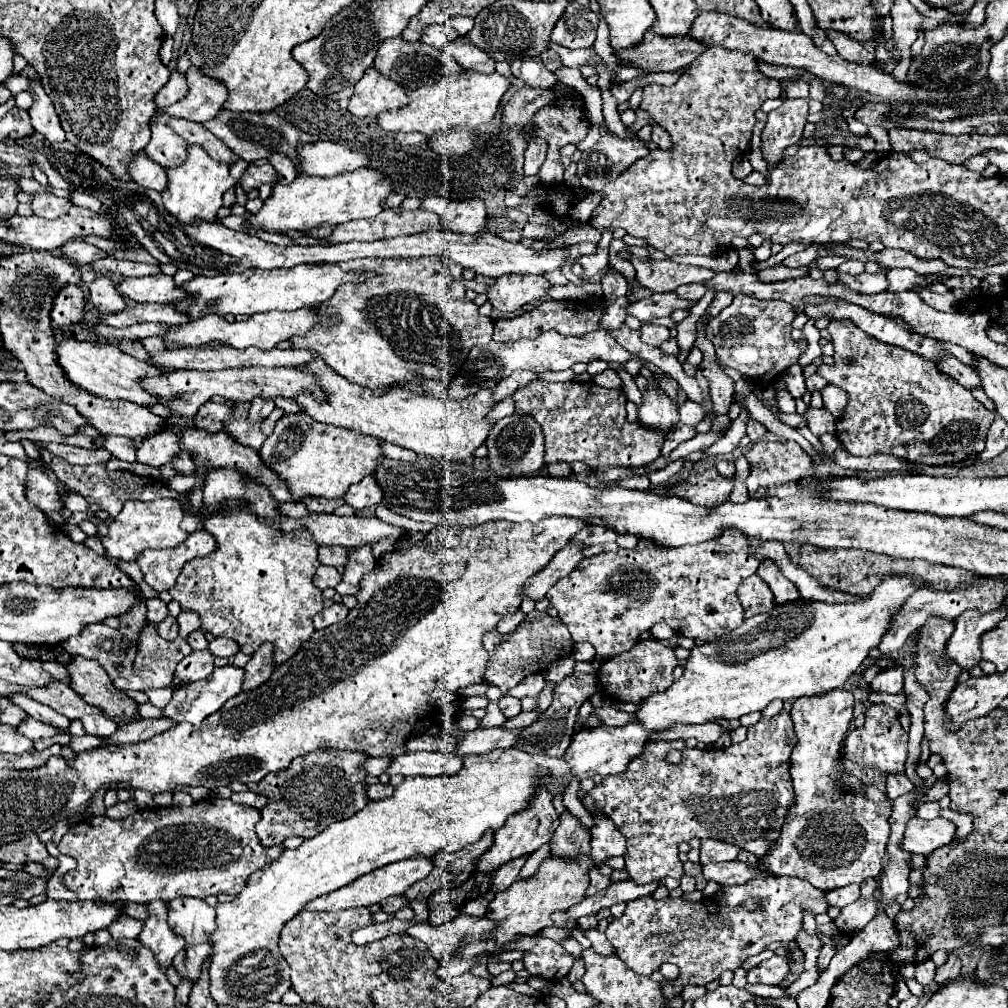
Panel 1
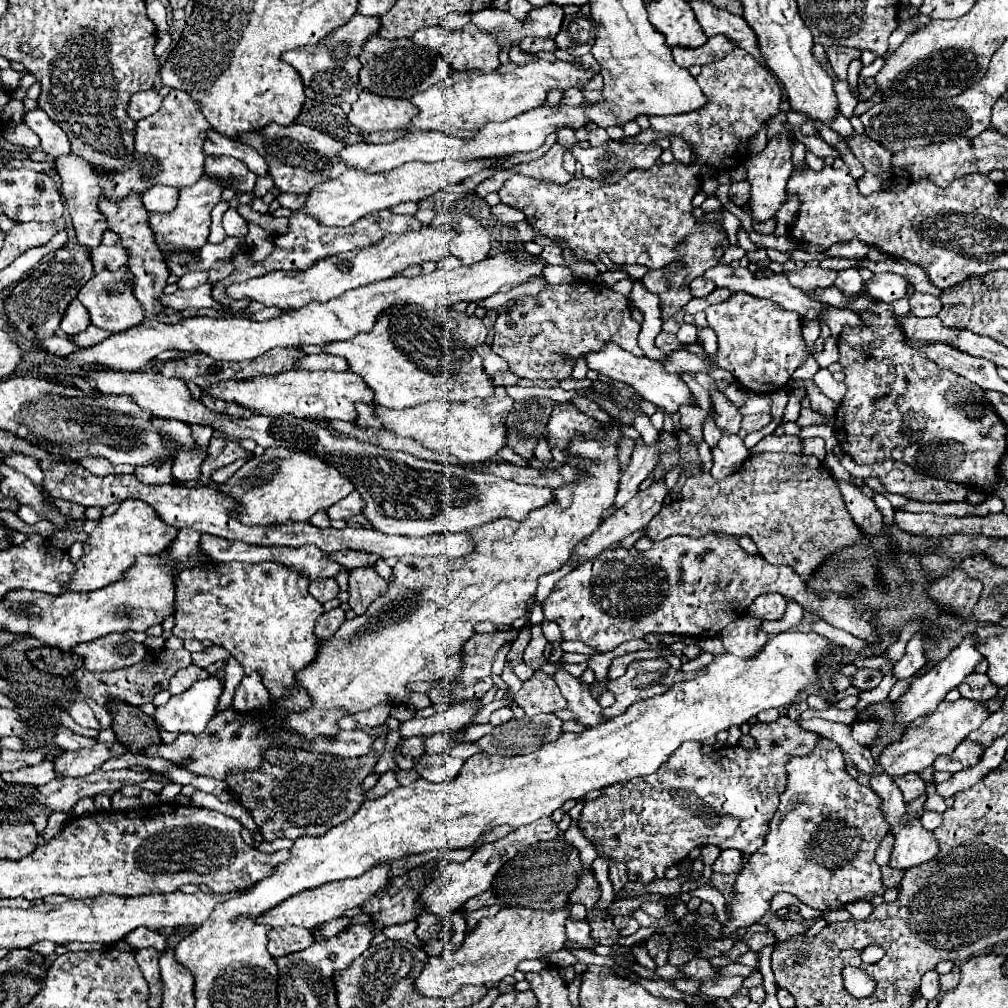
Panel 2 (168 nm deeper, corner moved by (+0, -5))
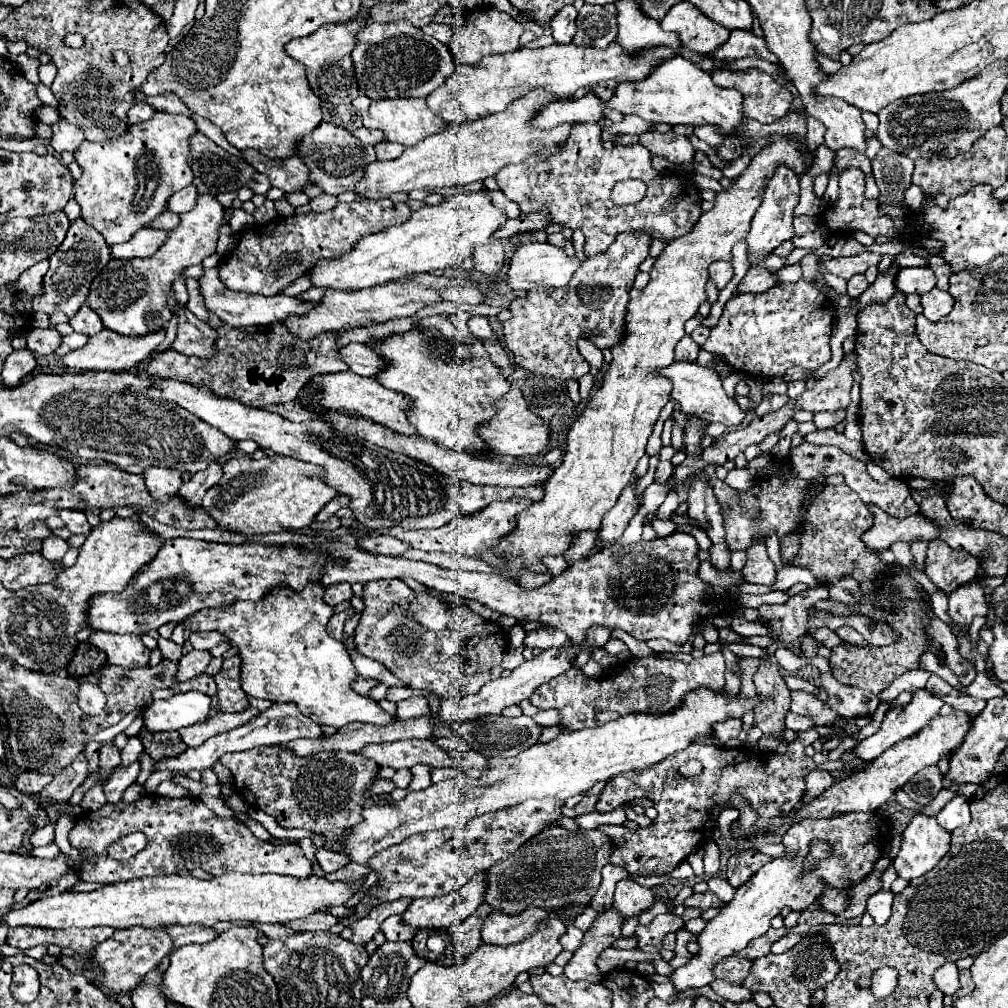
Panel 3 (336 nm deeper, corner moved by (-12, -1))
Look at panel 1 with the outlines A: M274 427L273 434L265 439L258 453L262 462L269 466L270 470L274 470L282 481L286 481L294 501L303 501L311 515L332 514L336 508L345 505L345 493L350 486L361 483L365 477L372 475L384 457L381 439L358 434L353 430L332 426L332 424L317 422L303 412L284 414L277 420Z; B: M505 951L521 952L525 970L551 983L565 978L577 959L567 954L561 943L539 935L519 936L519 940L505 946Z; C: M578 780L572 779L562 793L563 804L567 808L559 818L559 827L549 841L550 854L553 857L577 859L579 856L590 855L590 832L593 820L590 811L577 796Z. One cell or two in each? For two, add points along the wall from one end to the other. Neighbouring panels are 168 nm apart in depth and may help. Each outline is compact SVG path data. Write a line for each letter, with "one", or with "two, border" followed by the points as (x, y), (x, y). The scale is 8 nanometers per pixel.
A: two, border (343, 497), (306, 496), (303, 500)
B: one
C: two, border (566, 810), (578, 819), (588, 829)

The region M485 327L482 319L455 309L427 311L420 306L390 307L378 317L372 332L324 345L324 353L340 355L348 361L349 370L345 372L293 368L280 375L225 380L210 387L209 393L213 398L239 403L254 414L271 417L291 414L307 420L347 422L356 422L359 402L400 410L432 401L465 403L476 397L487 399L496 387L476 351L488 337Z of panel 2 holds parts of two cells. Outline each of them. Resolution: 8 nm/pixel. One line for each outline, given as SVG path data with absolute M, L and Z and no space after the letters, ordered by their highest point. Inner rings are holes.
M400 305L390 307L378 317L372 332L358 333L346 341L324 345L324 353L340 355L348 361L349 370L361 377L370 390L374 391L374 404L388 409L408 409L442 401L444 403L465 403L476 397L487 399L496 389L493 378L489 378L482 367L482 358L476 348L488 337L488 330L477 316L467 316L455 309L427 311L420 306Z
M295 370L281 372L280 375L257 376L247 380L225 380L210 387L213 398L239 403L254 414L282 417L291 414L294 417L310 420L340 420L356 422L357 403L374 405L374 391L367 383L352 371L338 372L330 370Z

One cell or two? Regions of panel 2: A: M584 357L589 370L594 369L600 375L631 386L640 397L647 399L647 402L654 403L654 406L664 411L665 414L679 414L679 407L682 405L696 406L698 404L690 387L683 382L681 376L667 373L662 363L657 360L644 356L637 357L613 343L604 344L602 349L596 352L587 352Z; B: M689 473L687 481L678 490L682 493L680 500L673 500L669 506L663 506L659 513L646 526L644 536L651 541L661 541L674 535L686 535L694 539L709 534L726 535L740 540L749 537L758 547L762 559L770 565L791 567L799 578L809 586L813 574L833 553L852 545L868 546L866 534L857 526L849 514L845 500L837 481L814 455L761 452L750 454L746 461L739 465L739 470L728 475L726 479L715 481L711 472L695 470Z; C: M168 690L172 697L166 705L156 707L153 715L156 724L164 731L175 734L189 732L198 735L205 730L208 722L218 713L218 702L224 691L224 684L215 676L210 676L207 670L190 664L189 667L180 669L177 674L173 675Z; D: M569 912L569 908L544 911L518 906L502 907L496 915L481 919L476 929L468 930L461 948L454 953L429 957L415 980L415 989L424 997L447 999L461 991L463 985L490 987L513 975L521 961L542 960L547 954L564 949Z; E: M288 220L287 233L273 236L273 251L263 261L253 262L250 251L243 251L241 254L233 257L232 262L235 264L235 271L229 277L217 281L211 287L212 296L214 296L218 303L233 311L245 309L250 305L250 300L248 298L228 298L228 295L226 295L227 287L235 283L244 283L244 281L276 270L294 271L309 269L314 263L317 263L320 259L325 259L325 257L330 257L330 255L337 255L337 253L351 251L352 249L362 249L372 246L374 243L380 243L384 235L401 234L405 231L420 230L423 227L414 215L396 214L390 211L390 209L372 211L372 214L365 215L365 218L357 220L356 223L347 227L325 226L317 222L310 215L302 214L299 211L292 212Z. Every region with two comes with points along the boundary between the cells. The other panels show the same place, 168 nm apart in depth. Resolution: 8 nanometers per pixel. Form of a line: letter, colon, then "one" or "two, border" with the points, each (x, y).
A: one
B: one
C: two, border (210, 676), (196, 681), (188, 689), (172, 696)
D: one
E: one

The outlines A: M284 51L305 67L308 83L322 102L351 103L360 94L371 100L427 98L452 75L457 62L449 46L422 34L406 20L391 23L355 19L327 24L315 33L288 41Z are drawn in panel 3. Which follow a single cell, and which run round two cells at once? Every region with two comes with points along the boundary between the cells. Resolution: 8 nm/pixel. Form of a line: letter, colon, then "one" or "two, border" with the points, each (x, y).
A: two, border (368, 22), (367, 26), (356, 36), (356, 44), (351, 51), (355, 78), (360, 93)

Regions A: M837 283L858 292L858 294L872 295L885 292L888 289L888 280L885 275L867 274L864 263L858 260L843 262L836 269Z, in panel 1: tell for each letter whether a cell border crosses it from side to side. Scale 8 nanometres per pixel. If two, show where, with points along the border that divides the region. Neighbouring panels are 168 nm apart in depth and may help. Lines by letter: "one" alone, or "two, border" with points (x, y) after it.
A: two, border (864, 271), (856, 275), (839, 270), (837, 272)

